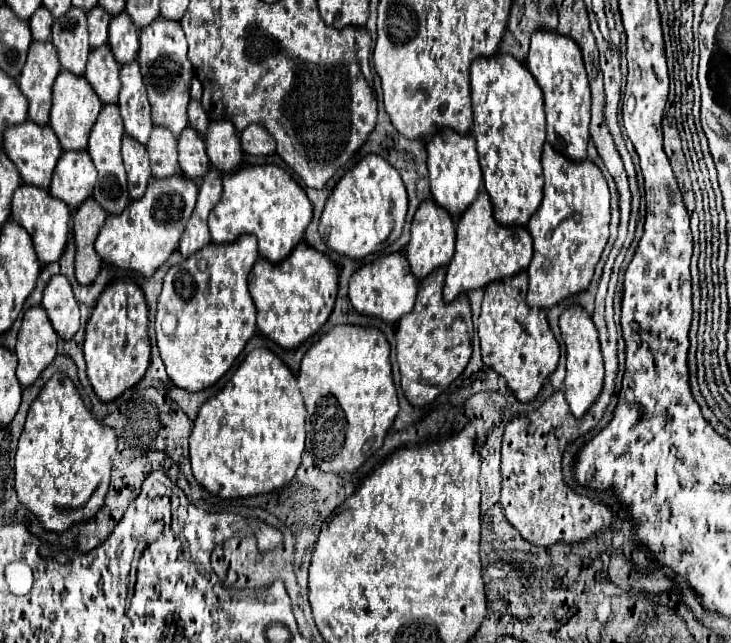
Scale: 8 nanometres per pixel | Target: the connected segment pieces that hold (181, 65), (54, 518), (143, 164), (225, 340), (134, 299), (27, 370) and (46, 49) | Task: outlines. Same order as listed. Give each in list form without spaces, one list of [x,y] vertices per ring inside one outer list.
[[[155,19],[149,27],[141,29],[141,51],[137,57],[141,65],[143,83],[147,87],[147,97],[151,103],[153,125],[167,127],[175,137],[189,125],[187,105],[189,105],[189,87],[193,79],[193,65],[187,57],[187,39],[177,21]]]
[[[55,373],[33,401],[19,437],[15,455],[19,501],[49,531],[67,531],[75,523],[89,521],[105,501],[115,449],[115,431],[93,419],[65,373]]]
[[[123,137],[123,163],[125,163],[125,171],[127,171],[127,179],[129,179],[129,195],[133,199],[143,197],[145,187],[151,179],[151,169],[149,169],[149,155],[145,145],[137,143],[131,137]]]
[[[241,235],[239,241],[217,245],[209,243],[201,251],[183,259],[183,263],[169,269],[163,281],[163,291],[159,295],[155,331],[157,331],[157,347],[161,359],[165,363],[169,379],[183,387],[185,391],[203,391],[211,387],[217,379],[221,379],[237,359],[237,355],[245,349],[247,341],[257,331],[255,325],[255,305],[247,291],[247,275],[259,259],[257,239],[255,235]]]
[[[131,279],[111,283],[99,297],[93,315],[87,323],[83,355],[87,363],[87,377],[95,395],[107,403],[123,395],[129,387],[139,383],[149,367],[149,337],[147,337],[147,303],[145,295]]]
[[[31,307],[21,323],[15,355],[19,359],[17,379],[29,387],[57,355],[57,333],[43,307]]]
[[[33,41],[27,63],[19,77],[19,87],[29,101],[29,119],[39,125],[49,123],[51,111],[51,91],[61,65],[57,61],[57,51],[51,41]]]

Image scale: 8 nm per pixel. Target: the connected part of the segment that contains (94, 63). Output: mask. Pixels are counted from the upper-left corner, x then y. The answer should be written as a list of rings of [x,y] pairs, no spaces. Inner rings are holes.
[[[107,45],[91,51],[91,59],[87,61],[85,79],[95,89],[97,97],[103,105],[117,103],[121,81],[119,81],[119,63],[115,61],[111,49]]]

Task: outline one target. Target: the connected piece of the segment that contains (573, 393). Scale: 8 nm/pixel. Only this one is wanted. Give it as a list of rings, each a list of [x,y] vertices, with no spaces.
[[[569,307],[561,319],[561,337],[565,343],[565,353],[567,353],[567,377],[565,377],[565,399],[571,407],[571,413],[579,419],[583,417],[593,403],[597,401],[601,389],[603,389],[603,357],[601,357],[601,347],[599,347],[599,337],[597,329],[587,315],[583,307]]]

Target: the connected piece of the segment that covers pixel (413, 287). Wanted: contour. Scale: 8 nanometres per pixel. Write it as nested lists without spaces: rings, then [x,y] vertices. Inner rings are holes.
[[[391,253],[391,255],[375,259],[373,263],[361,265],[351,275],[349,301],[355,307],[355,311],[361,315],[379,317],[387,323],[397,323],[403,315],[407,315],[413,309],[415,297],[417,297],[417,287],[419,287],[419,281],[411,273],[407,257],[401,253]]]

